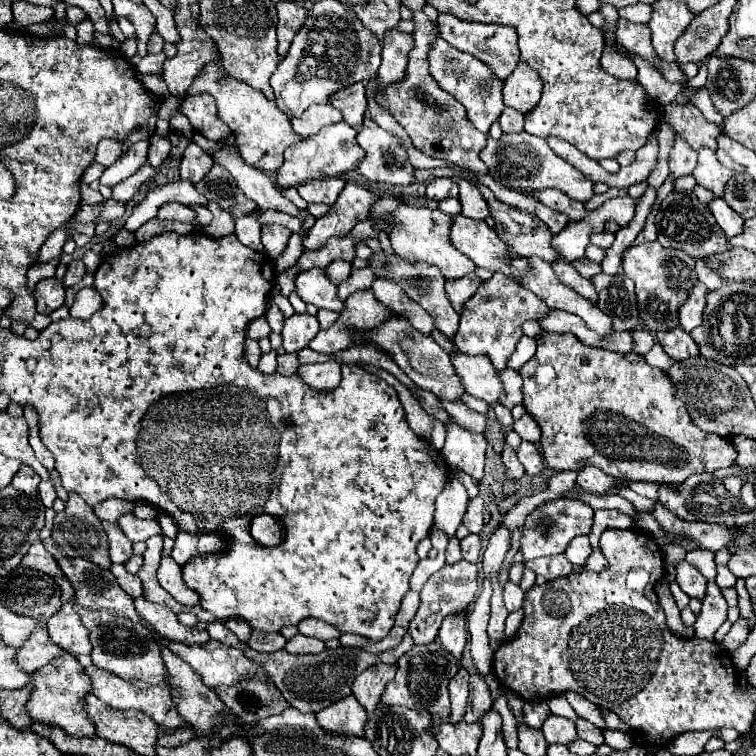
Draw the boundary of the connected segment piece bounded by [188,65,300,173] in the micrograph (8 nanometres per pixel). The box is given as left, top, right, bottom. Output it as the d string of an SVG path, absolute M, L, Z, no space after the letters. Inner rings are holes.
M206 65L188 89L188 93L202 93L202 91L214 95L218 105L218 117L232 129L242 159L264 173L274 173L284 161L286 147L290 147L294 141L300 139L292 131L288 115L278 109L276 101L270 101L250 85L228 77L220 65ZM222 75L224 75L224 81L220 83L218 77Z

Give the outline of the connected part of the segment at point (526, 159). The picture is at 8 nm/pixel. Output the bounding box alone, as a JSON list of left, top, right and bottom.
[480,131,594,202]

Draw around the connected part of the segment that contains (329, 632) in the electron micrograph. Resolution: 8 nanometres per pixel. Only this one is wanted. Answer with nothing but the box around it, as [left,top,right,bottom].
[298,619,340,641]

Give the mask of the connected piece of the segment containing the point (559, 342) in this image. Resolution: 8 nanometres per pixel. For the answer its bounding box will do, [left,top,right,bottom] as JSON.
[520,333,736,483]

